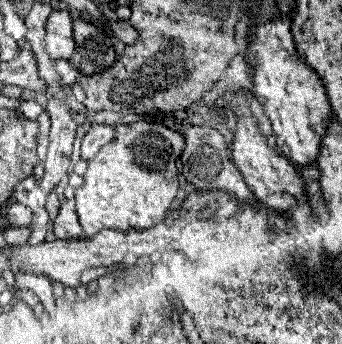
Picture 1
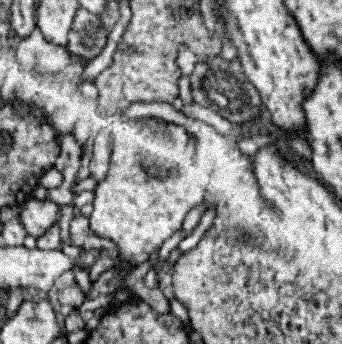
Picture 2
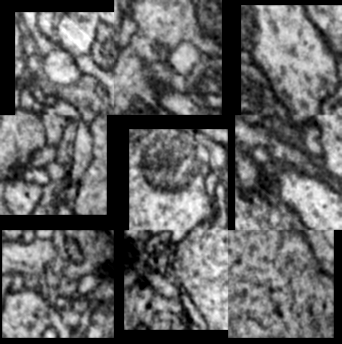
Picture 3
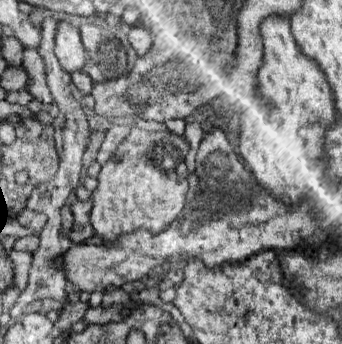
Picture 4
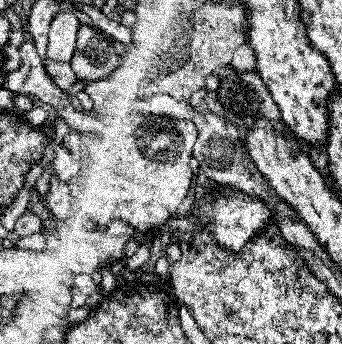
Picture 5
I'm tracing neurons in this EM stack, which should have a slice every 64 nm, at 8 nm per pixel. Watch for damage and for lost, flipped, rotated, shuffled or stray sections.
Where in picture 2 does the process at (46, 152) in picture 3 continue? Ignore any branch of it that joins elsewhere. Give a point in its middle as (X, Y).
(52, 178)

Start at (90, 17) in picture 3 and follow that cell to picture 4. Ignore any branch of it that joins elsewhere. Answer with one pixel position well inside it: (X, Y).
(70, 51)

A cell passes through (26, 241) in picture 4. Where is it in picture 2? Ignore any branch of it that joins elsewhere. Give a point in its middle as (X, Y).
(50, 240)

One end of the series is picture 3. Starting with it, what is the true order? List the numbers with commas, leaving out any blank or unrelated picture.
3, 2, 5, 1, 4

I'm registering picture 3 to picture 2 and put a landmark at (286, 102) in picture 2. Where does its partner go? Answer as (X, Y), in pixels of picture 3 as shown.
(307, 110)

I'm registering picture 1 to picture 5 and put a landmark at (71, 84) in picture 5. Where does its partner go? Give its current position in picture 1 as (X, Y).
(68, 76)

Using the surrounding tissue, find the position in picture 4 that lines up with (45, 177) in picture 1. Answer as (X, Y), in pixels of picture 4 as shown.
(59, 183)

